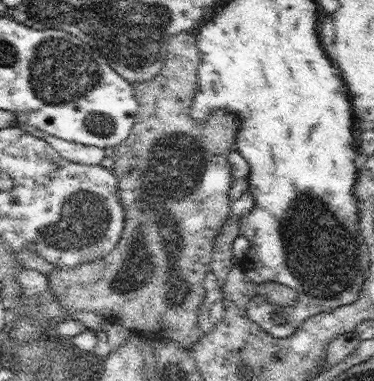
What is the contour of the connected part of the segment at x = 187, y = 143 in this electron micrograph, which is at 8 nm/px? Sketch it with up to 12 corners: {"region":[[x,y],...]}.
{"region":[[194,33],[168,37],[114,148],[124,231],[47,275],[192,353],[231,213],[239,117],[189,114]]}

